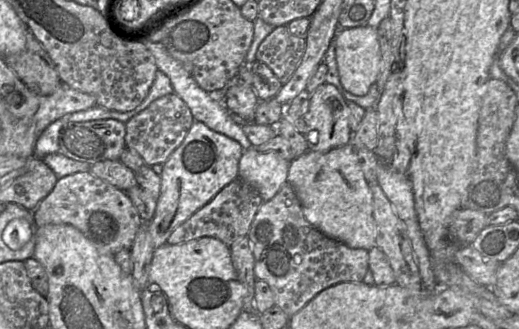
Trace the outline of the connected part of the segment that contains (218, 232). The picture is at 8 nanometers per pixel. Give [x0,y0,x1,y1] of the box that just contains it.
[167,178,263,247]

